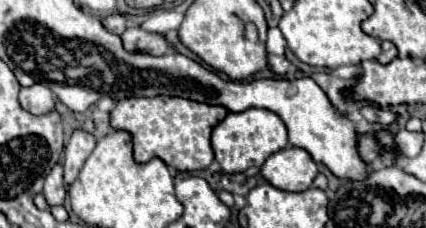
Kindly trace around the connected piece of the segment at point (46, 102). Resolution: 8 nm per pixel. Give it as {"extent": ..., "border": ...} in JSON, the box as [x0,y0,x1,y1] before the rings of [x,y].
{"extent":[20,83,54,115],"border":[[[34,83],[32,87],[22,87],[20,105],[22,105],[22,109],[26,109],[34,115],[48,113],[54,109],[54,93],[50,93],[50,89],[46,89],[44,85],[38,85],[38,83]]]}

